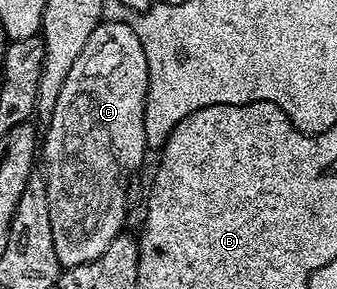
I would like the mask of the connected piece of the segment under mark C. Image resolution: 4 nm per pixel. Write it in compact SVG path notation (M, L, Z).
M102 20L101 24L91 31L91 39L87 39L87 47L83 47L79 59L75 59L75 67L67 71L67 79L55 99L55 111L47 118L49 130L43 133L43 153L45 149L45 190L47 191L47 203L49 204L49 218L51 219L51 235L55 239L55 255L59 263L65 269L74 269L83 263L91 263L111 247L111 243L122 232L121 225L127 218L125 207L125 182L130 180L131 175L141 165L141 160L147 154L145 144L145 132L143 131L143 115L145 114L145 100L147 99L147 83L149 82L149 72L147 71L147 55L143 55L143 43L139 43L139 35L135 35L132 24L124 20L106 21Z

